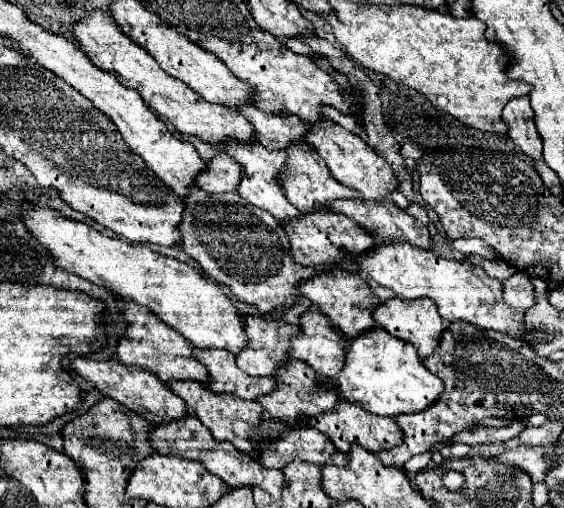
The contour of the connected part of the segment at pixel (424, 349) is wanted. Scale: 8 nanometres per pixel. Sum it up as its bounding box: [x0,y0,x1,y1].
[373,299,445,359]

